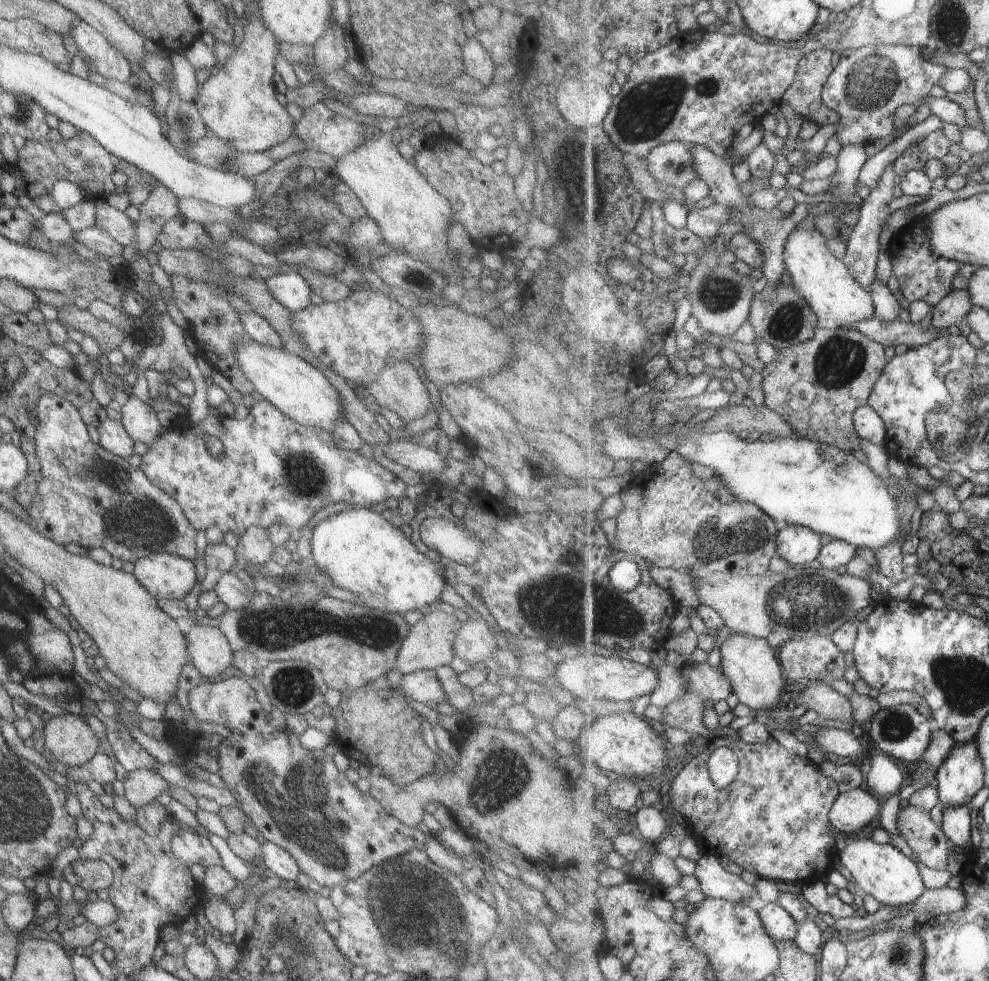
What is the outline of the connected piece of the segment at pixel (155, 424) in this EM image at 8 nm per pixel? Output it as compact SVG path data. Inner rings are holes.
M135 396L121 401L119 422L134 442L142 442L147 447L163 433L155 411Z

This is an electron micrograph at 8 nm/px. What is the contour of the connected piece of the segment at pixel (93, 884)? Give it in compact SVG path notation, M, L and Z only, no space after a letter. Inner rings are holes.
M78 857L67 864L61 872L63 881L71 886L80 886L87 893L100 888L108 888L112 881L112 870L108 864L100 860L82 859Z

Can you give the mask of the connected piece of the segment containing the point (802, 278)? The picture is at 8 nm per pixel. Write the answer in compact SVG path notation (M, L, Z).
M815 228L812 232L792 231L784 246L784 264L790 270L791 278L799 294L815 311L821 324L833 327L849 327L855 323L863 323L876 316L876 304L872 292L865 285L853 278L843 259L835 258L823 240L823 234Z

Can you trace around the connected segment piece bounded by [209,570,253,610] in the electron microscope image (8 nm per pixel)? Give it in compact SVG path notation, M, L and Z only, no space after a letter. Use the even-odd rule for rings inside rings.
M233 570L219 574L219 578L213 582L213 588L209 590L213 590L219 598L218 601L231 610L239 610L253 596L253 590L247 588Z

